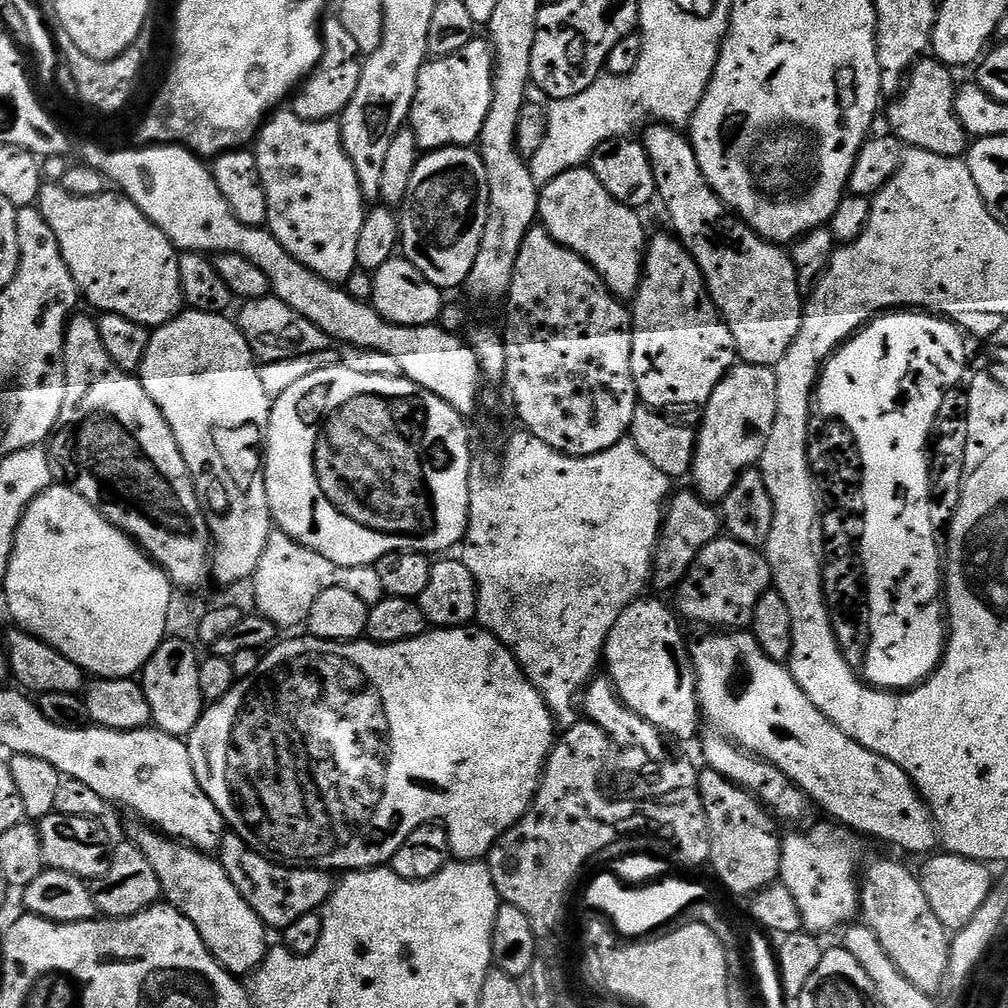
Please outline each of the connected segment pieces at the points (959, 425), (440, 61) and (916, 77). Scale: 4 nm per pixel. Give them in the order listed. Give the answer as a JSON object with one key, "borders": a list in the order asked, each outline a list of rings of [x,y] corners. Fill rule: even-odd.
{"borders":[[[[945,394],[942,403],[937,405],[931,424],[924,436],[921,452],[924,454],[926,477],[926,499],[928,519],[935,525],[947,525],[953,517],[956,504],[961,497],[963,468],[966,466],[967,419],[970,409],[964,394]]],[[[487,39],[471,40],[461,52],[453,56],[437,56],[429,59],[418,74],[418,90],[414,94],[410,127],[418,138],[421,149],[455,148],[472,146],[479,141],[486,114],[490,114],[490,104],[494,98],[494,53]]],[[[921,58],[912,66],[900,95],[888,108],[891,135],[896,136],[909,149],[926,150],[946,158],[960,158],[970,147],[968,131],[958,122],[956,90],[958,80],[952,77],[953,69],[935,58]]]]}

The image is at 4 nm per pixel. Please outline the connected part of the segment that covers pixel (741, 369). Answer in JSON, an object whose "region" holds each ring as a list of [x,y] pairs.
{"region":[[[740,362],[714,386],[714,394],[710,394],[710,402],[704,407],[698,424],[696,454],[690,473],[690,480],[696,483],[694,490],[703,500],[723,502],[740,475],[747,468],[759,465],[770,430],[774,430],[777,410],[775,367]]]}

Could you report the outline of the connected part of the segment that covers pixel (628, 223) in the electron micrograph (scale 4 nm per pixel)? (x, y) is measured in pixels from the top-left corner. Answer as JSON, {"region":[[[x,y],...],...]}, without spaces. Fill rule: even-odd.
{"region":[[[588,166],[572,168],[540,188],[539,223],[559,244],[581,256],[587,264],[591,264],[592,269],[604,279],[610,291],[621,298],[635,297],[636,291],[640,289],[640,277],[644,274],[646,235],[644,236],[643,222],[636,216],[639,215],[633,209],[627,208],[609,194],[606,186],[598,182],[598,178]]]}

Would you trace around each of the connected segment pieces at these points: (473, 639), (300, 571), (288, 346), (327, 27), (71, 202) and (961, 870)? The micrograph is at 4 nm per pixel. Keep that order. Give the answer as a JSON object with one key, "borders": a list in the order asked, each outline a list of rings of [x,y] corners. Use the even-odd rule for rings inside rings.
{"borders":[[[[479,626],[436,628],[435,630],[425,632],[424,635],[418,638],[407,640],[406,642],[398,642],[397,644],[337,642],[334,640],[318,640],[315,638],[307,639],[308,640],[284,641],[281,639],[275,646],[269,647],[267,651],[261,655],[258,670],[254,670],[254,674],[237,679],[236,684],[222,699],[209,703],[204,709],[204,715],[201,716],[200,721],[194,726],[192,733],[186,737],[186,743],[190,750],[190,762],[194,766],[194,774],[202,786],[202,790],[210,798],[210,802],[214,802],[214,806],[218,806],[225,825],[243,838],[254,851],[265,856],[267,860],[283,862],[297,868],[367,870],[387,865],[394,858],[398,846],[402,846],[402,842],[406,842],[406,838],[410,838],[410,834],[414,830],[418,830],[418,826],[433,822],[439,822],[442,827],[448,831],[452,854],[457,861],[483,861],[485,857],[487,857],[488,851],[498,842],[498,838],[502,838],[502,834],[506,834],[530,810],[530,806],[536,797],[540,780],[544,777],[544,763],[548,761],[548,756],[552,752],[552,745],[555,744],[558,739],[558,729],[552,711],[546,706],[546,702],[538,689],[525,678],[524,672],[520,669],[520,663],[512,657],[512,651],[510,651],[497,636],[491,636],[489,632],[485,632],[484,629]]],[[[273,530],[266,542],[266,550],[262,550],[262,558],[258,562],[256,575],[250,581],[252,592],[256,595],[255,611],[274,622],[277,629],[296,628],[305,623],[310,614],[310,606],[322,594],[331,588],[345,588],[369,606],[384,599],[382,581],[378,578],[378,570],[371,564],[347,568],[338,566],[338,562],[330,562],[330,558],[322,558],[314,550],[302,546],[285,532]]],[[[273,295],[245,301],[241,307],[243,308],[240,316],[236,318],[236,323],[257,361],[261,363],[269,364],[270,362],[282,361],[285,358],[318,353],[332,346],[332,341],[325,331],[318,329],[318,326],[314,322],[310,322],[309,319],[302,318],[296,311],[291,310]]],[[[339,18],[325,19],[322,24],[322,51],[320,60],[314,71],[307,77],[306,83],[299,89],[300,97],[295,104],[295,112],[306,120],[317,119],[318,114],[328,114],[331,108],[343,109],[350,102],[352,91],[362,78],[362,53],[358,50],[358,42],[346,26],[342,26]],[[305,87],[305,88],[304,88]],[[304,88],[304,89],[303,89]]],[[[45,182],[40,185],[38,207],[50,230],[54,230],[54,238],[58,238],[62,258],[74,282],[86,300],[97,308],[97,313],[122,314],[122,318],[130,318],[130,322],[138,322],[149,330],[169,324],[175,316],[180,315],[185,302],[178,278],[178,249],[127,196],[109,190],[101,196],[82,198],[70,194],[63,183]]],[[[932,854],[927,857],[924,869],[919,869],[918,875],[920,885],[926,894],[926,902],[930,902],[930,910],[934,910],[934,915],[938,917],[938,922],[949,930],[959,930],[978,914],[982,902],[992,892],[994,887],[994,876],[987,863],[978,860],[967,860],[965,856],[954,856],[943,854],[936,856]]]]}

